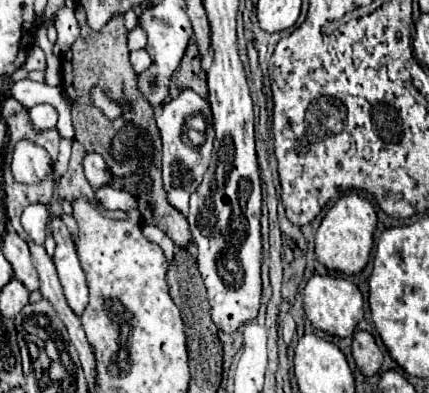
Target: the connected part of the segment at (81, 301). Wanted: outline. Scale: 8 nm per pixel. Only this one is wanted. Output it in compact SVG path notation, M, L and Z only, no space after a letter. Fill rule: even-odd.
M51 216L49 220L51 234L55 240L55 254L53 254L53 264L57 268L67 304L75 314L81 314L87 302L87 282L85 282L85 272L79 264L75 244L69 236L67 226L59 216Z

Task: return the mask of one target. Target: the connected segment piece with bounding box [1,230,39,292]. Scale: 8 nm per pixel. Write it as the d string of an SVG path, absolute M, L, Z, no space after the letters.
M9 230L9 232L3 234L1 250L3 250L5 258L11 262L13 270L15 270L15 278L29 292L39 290L39 278L37 278L37 270L33 266L33 258L31 258L29 246L27 246L27 242L15 230Z

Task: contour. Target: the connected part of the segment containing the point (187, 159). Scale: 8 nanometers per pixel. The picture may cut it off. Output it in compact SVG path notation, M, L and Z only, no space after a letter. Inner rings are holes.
M191 88L181 90L181 94L177 98L173 98L171 102L167 102L159 112L157 112L157 126L161 130L161 140L163 140L163 184L165 190L169 194L169 202L173 202L173 206L177 206L177 210L181 210L183 214L187 212L189 206L189 196L193 194L193 190L197 190L197 186L203 180L203 174L211 162L211 152L213 152L213 140L215 140L215 132L213 126L209 122L207 130L205 130L205 142L195 146L187 132L185 132L185 120L191 114L201 114L201 112L211 112L207 98L201 98L197 92L193 92Z

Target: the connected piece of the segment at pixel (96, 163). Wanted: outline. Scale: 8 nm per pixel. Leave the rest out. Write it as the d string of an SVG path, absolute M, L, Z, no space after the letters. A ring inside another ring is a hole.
M89 152L83 160L83 166L85 166L85 176L93 188L99 188L99 186L111 182L111 172L107 170L107 164L101 154Z

